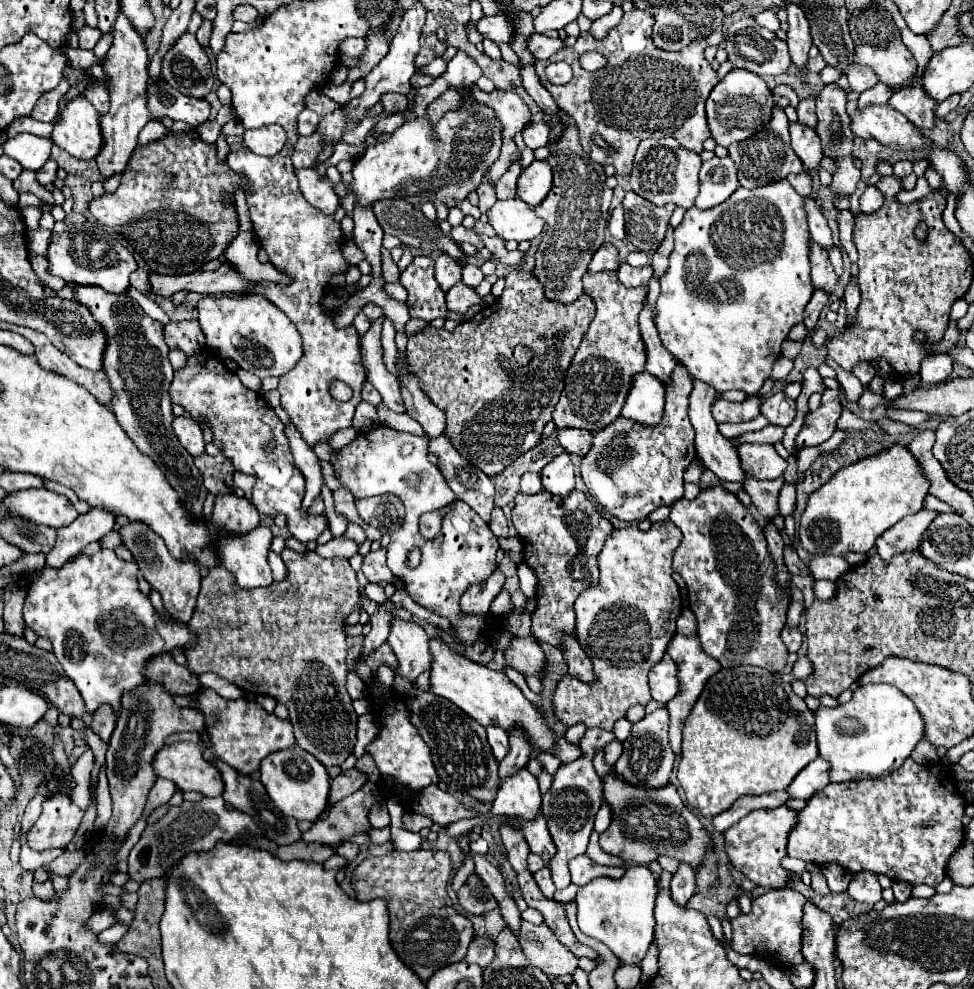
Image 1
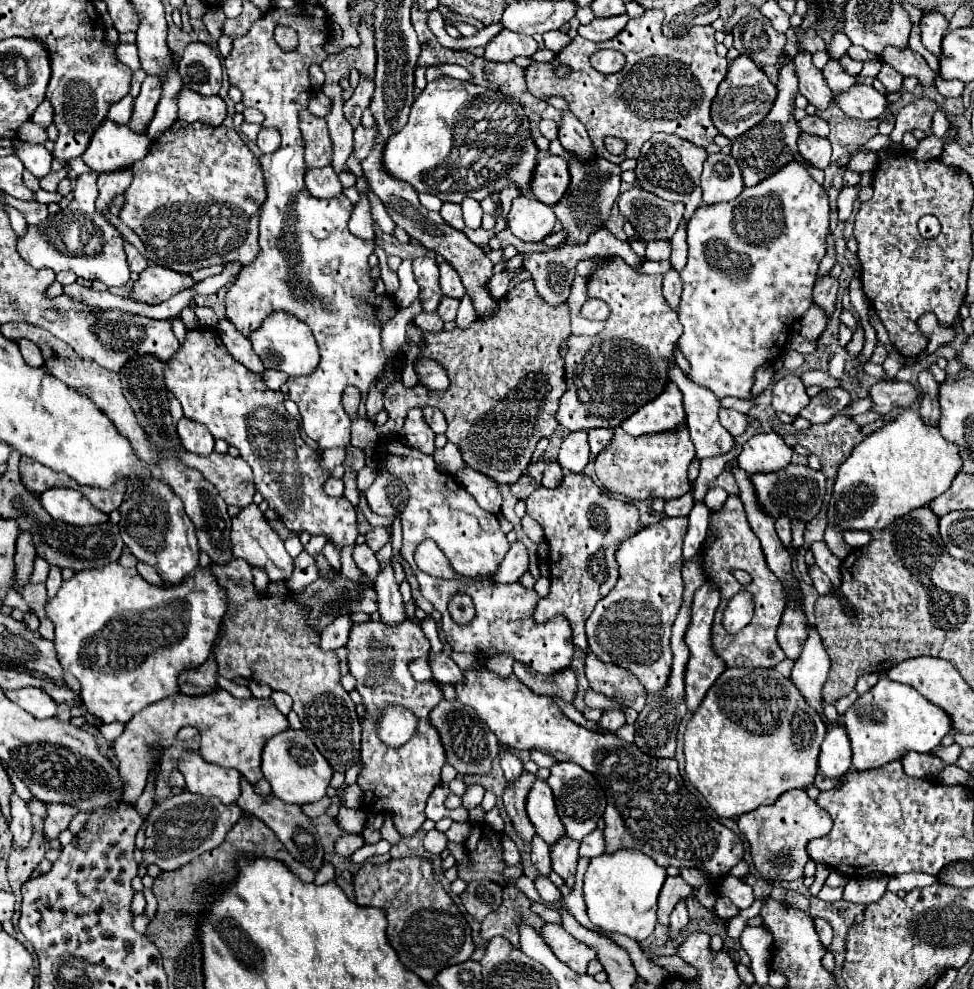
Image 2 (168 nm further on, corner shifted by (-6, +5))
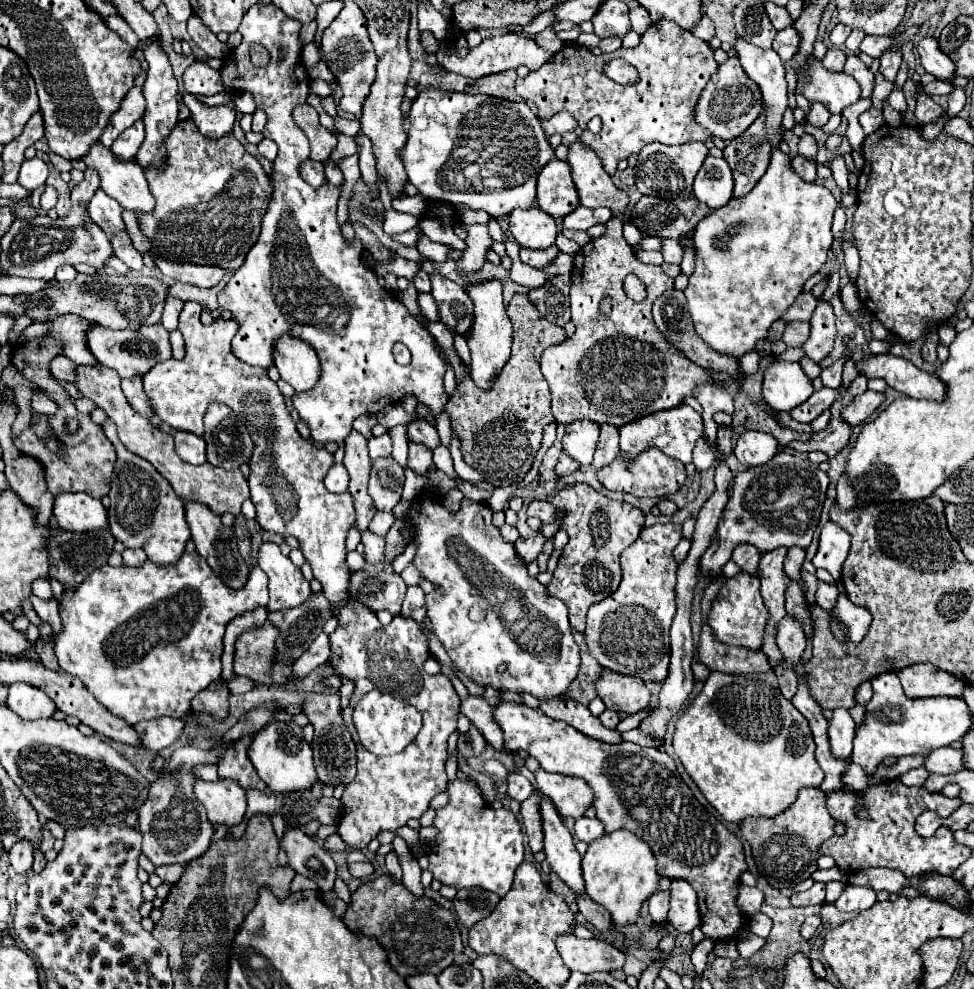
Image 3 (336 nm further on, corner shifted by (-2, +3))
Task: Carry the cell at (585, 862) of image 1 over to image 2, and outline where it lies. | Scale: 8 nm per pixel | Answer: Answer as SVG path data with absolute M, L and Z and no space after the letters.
M595 829L591 835L587 835L587 837L581 841L581 847L579 847L579 859L583 859L583 857L593 859L593 857L599 857L603 851L605 851L603 833L601 833L599 829Z

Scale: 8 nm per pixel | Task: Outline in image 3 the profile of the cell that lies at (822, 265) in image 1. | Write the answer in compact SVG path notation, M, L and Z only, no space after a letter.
M819 301L811 317L811 335L801 349L809 359L819 363L833 351L835 337L837 337L837 329L835 329L833 307L825 301Z

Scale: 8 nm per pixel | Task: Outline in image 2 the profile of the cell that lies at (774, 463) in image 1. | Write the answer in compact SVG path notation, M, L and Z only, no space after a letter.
M761 433L751 437L737 459L747 473L777 473L791 463L793 449L777 433Z

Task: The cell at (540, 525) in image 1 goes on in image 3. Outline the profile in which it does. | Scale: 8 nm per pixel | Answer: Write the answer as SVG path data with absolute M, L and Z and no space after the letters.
M575 483L557 491L551 501L533 501L527 509L527 515L541 517L541 521L553 519L553 505L565 505L567 509L563 529L569 533L569 543L563 547L563 555L557 561L553 581L547 585L547 591L551 597L557 597L567 605L571 627L575 631L585 631L587 609L617 591L621 583L619 557L639 537L645 517L641 509L625 501L607 499L585 483Z

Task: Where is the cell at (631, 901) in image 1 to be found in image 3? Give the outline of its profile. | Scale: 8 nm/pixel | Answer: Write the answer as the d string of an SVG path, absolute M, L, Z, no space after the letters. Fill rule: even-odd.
M625 829L605 833L601 835L601 839L589 843L587 853L583 857L583 877L587 895L611 913L613 923L617 927L631 925L639 917L643 901L651 897L651 893L659 883L655 865L657 865L655 855L649 849L649 845L643 843L641 837ZM617 887L629 887L629 889L617 889Z

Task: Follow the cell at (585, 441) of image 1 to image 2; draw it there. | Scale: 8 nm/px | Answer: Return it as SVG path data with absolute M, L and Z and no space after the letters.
M589 429L589 447L591 447L591 457L595 457L613 437L611 429Z

